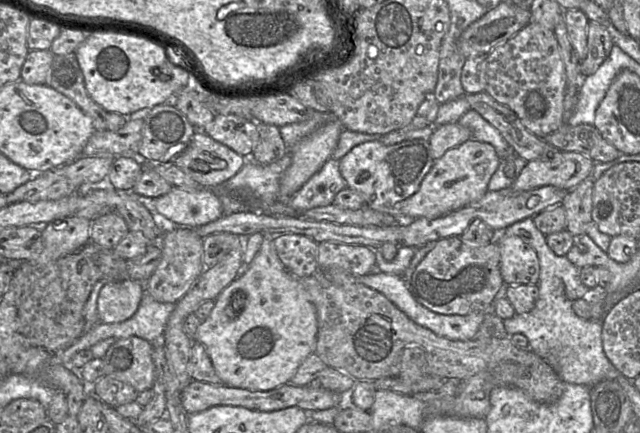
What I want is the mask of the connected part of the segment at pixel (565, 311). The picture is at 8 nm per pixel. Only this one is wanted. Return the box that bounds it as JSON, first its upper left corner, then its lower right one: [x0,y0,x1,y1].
[503,218,621,386]

